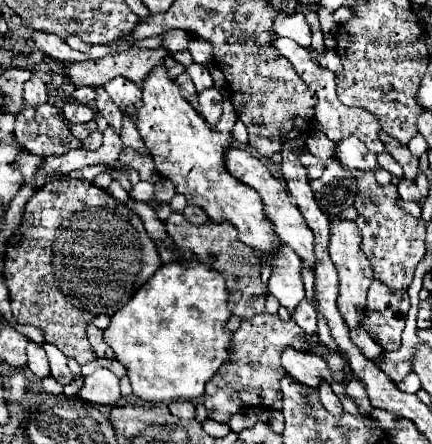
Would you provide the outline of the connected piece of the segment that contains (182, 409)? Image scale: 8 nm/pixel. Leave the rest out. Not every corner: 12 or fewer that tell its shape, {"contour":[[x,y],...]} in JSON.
{"contour":[[187,400],[169,404],[173,416],[181,422],[195,418],[195,404]]}

